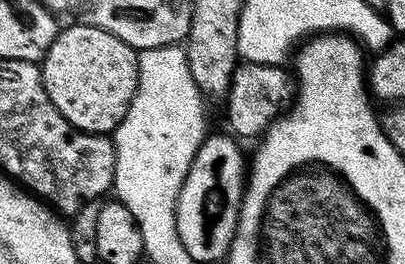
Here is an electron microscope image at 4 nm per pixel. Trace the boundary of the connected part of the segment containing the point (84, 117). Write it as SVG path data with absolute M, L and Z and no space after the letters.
M77 21L73 27L57 30L50 49L44 54L40 75L44 78L44 88L54 101L54 109L70 121L79 131L91 135L111 136L116 126L126 117L130 109L130 101L138 85L138 53L126 41L118 41L114 33L106 33L106 29L92 27L89 23Z

